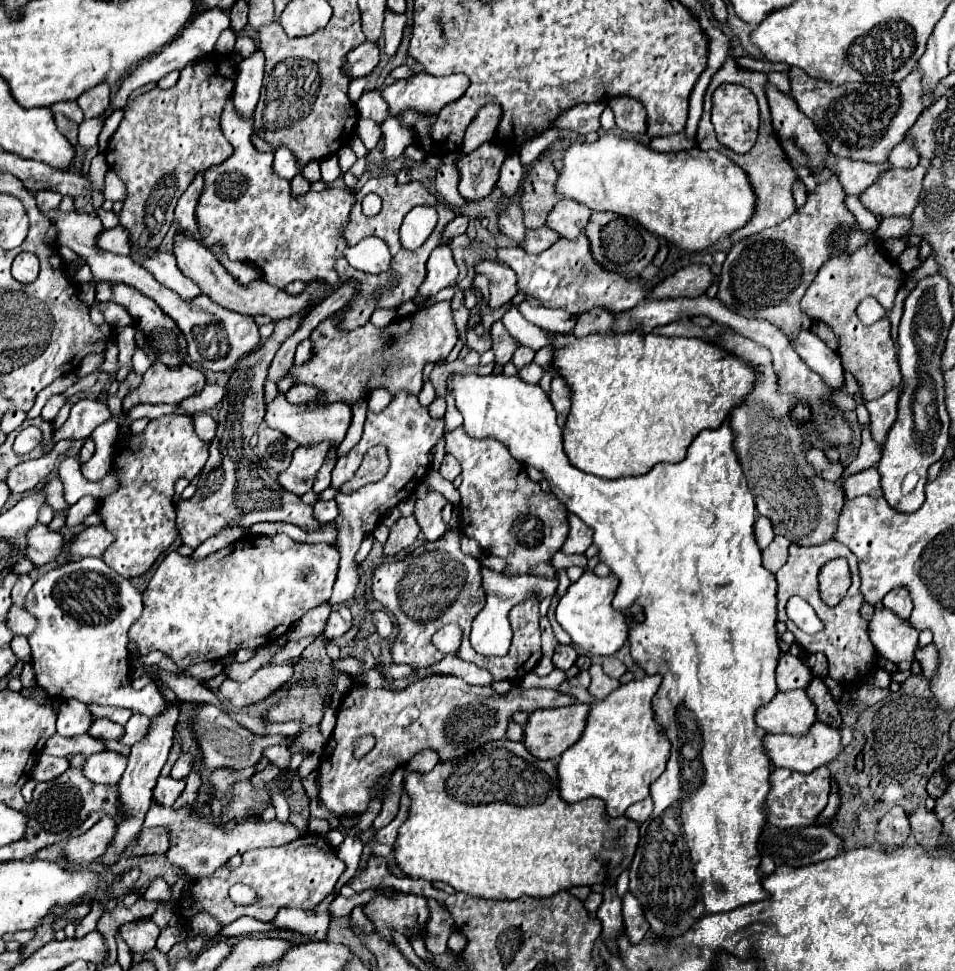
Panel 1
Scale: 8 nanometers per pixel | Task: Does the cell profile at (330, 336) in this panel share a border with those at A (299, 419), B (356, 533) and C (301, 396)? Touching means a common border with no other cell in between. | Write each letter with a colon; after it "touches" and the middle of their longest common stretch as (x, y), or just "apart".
A: touches (335, 403)
B: touches (406, 392)
C: touches (311, 386)

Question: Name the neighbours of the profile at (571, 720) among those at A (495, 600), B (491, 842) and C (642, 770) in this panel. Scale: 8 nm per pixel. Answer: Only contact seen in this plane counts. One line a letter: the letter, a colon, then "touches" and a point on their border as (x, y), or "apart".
A: apart
B: touches (536, 756)
C: touches (580, 735)

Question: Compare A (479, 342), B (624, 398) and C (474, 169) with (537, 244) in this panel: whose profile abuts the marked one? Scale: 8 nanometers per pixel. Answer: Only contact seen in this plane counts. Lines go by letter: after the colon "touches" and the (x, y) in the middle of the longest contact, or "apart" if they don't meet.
A: apart
B: apart
C: apart

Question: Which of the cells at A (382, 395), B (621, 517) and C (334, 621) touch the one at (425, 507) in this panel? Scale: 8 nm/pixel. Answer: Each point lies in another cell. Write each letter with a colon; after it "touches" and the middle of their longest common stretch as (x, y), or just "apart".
A: apart
B: apart
C: apart

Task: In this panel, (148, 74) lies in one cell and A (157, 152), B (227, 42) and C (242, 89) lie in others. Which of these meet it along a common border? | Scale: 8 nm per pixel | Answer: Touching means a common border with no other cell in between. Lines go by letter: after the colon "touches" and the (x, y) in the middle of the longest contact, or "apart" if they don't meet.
A: touches (197, 58)
B: touches (218, 38)
C: apart

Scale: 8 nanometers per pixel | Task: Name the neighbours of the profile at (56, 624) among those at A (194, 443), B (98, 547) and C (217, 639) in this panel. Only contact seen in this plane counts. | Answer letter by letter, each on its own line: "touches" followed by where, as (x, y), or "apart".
A: touches (114, 570)
B: touches (86, 556)
C: touches (137, 618)

